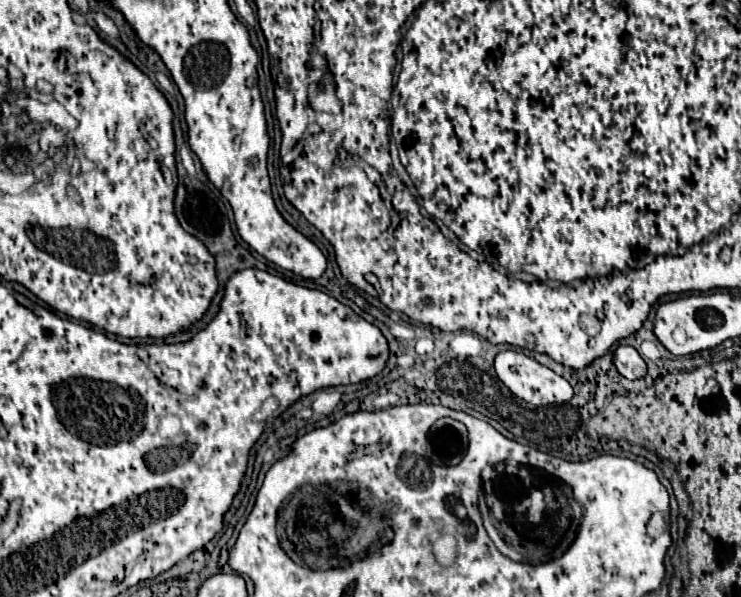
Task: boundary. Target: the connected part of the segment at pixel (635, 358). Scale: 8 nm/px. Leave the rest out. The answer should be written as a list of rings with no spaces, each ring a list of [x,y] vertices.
[[[618,345],[618,349],[612,355],[612,363],[618,369],[618,373],[626,379],[640,379],[646,375],[646,363],[630,345]]]

